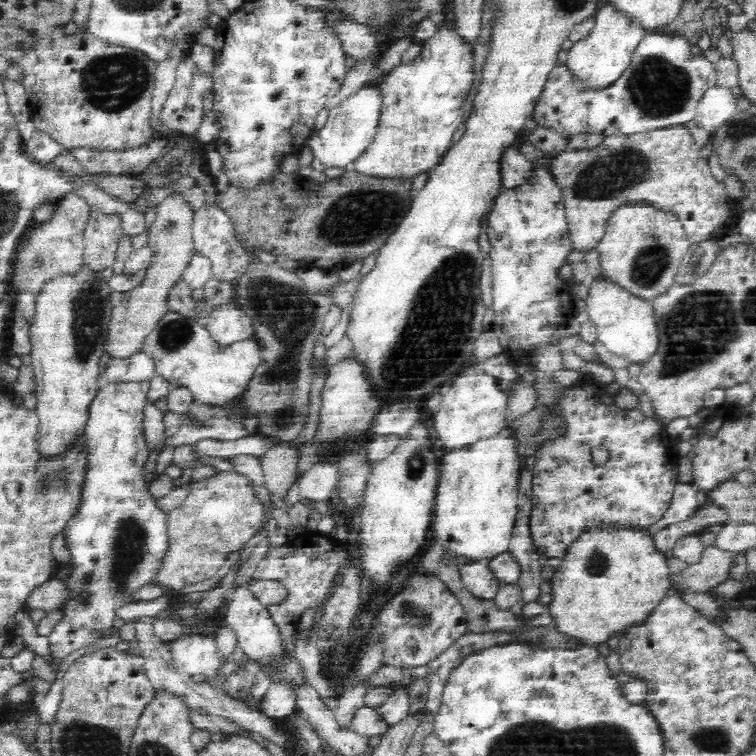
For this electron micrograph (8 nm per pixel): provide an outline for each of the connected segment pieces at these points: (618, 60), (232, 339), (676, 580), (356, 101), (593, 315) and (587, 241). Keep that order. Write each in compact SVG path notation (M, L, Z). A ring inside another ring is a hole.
M605 2L600 5L594 18L596 19L594 30L584 40L573 44L568 50L565 63L577 87L586 91L602 91L610 84L614 84L614 81L618 80L618 77L628 68L638 43L645 35L639 26L629 24Z
M233 301L216 304L203 323L211 338L222 346L255 339L252 321Z
M716 546L704 548L698 564L688 565L680 573L670 576L671 593L676 595L686 592L710 593L712 588L715 589L729 578L732 558L733 554Z
M366 84L356 93L346 97L337 107L329 110L328 118L323 128L312 131L307 138L313 155L320 160L325 167L350 169L353 162L364 154L366 148L372 144L379 116L381 113L381 94L376 86Z
M598 278L586 298L587 311L595 327L595 338L614 355L627 360L628 363L646 364L656 354L660 339L658 338L657 321L653 304L632 296L617 284Z
M686 125L628 136L607 136L592 148L564 150L558 158L552 160L550 170L555 175L564 198L573 248L584 254L598 249L610 218L625 205L642 202L658 211L674 213L691 244L724 237L728 230L733 230L735 222L743 212L737 201L729 196L725 185L712 176L710 166L702 156L702 150L694 143L692 132Z

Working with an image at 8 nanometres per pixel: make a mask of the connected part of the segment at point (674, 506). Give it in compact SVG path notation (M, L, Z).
M678 481L674 487L668 510L656 524L648 526L650 533L654 535L659 530L670 526L670 524L688 520L690 516L700 509L696 498L698 492L699 489L693 483Z

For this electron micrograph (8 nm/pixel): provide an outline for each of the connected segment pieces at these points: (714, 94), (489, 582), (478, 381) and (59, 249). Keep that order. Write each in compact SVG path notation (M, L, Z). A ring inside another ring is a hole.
M714 86L706 90L698 101L694 122L698 128L704 128L714 134L726 120L730 120L736 110L737 99L732 97L729 88Z
M487 560L459 565L458 569L464 586L475 597L490 600L496 596L500 586Z
M467 367L450 385L450 390L442 396L441 403L432 413L434 414L432 434L440 440L446 453L498 436L503 429L507 428L507 398L498 388L496 377Z
M78 194L67 195L59 202L50 220L35 226L29 241L20 248L13 260L13 273L9 286L16 291L15 311L26 320L34 316L34 299L43 282L60 273L72 272L83 261L86 230L93 206Z

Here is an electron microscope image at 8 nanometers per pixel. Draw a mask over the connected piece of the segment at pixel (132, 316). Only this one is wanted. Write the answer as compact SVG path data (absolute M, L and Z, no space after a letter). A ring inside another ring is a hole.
M171 192L170 196L164 198L158 206L156 220L149 232L148 246L152 250L153 258L145 270L146 275L138 286L117 296L114 303L115 308L104 348L104 353L110 358L124 358L140 351L146 337L169 312L166 306L169 288L182 278L184 269L196 250L192 233L194 214L195 211L187 202L183 192Z

